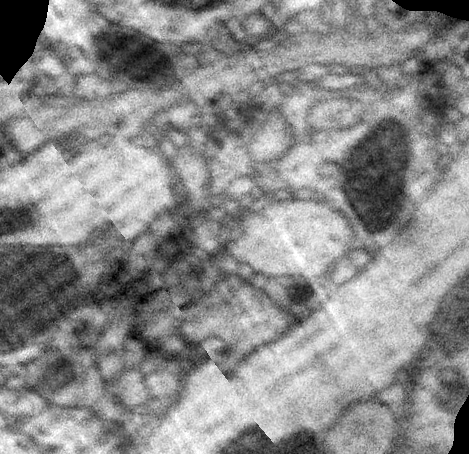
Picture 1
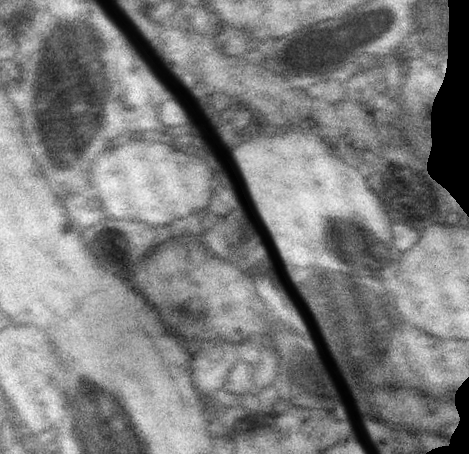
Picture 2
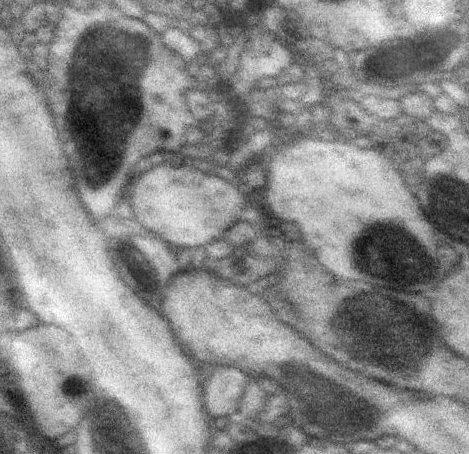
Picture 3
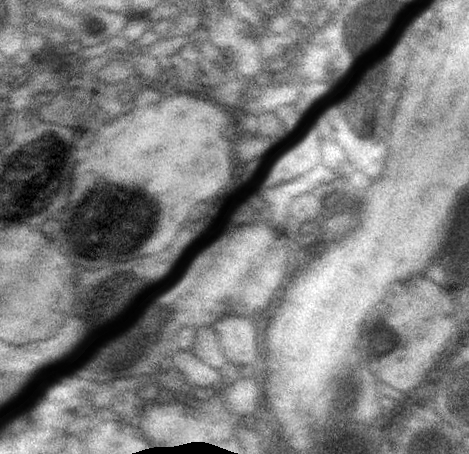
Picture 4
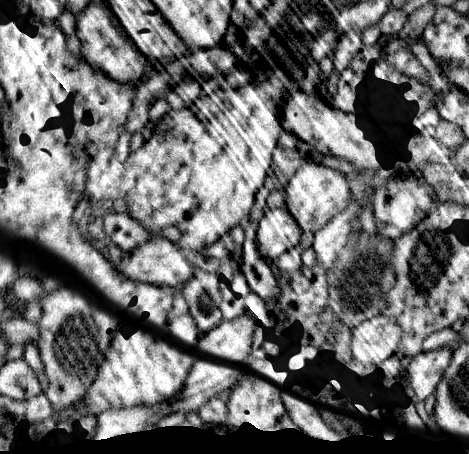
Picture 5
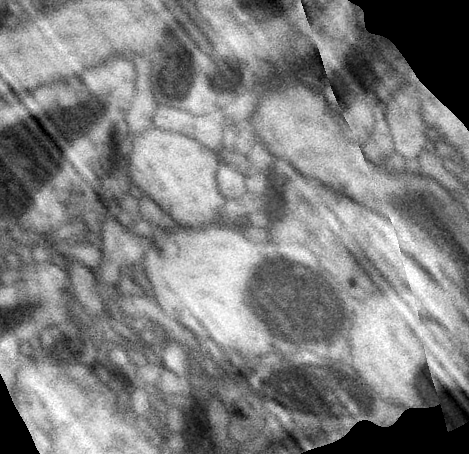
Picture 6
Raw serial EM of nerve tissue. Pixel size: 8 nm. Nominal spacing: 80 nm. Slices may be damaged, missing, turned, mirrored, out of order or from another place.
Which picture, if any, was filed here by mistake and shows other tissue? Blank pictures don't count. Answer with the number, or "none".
5

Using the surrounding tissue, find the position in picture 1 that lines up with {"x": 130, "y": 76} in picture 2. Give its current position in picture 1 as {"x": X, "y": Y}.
{"x": 327, "y": 141}

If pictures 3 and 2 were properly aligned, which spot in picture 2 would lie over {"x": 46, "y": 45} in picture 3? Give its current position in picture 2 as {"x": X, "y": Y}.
{"x": 6, "y": 37}

